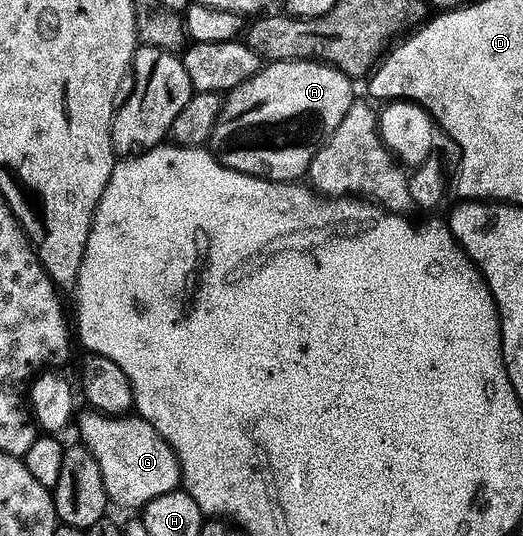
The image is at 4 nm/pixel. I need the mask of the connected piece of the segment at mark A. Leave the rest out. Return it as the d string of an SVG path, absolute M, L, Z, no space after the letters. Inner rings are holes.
M275 62L266 65L254 78L230 90L224 99L211 139L212 153L221 159L224 166L240 174L268 182L296 183L306 177L318 147L332 136L351 110L355 101L353 83L352 77L323 62ZM297 129L301 129L301 135L292 138L293 130Z

